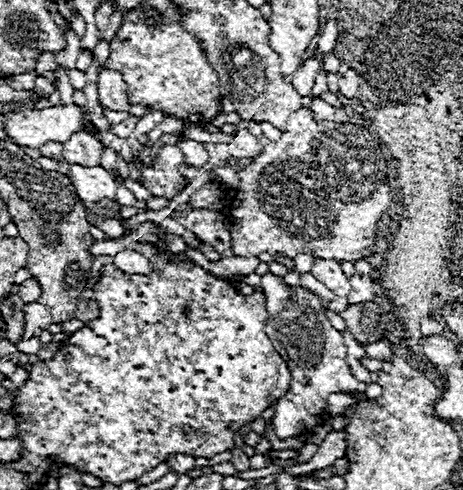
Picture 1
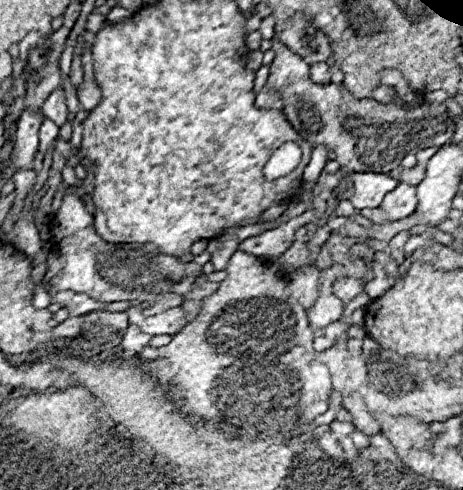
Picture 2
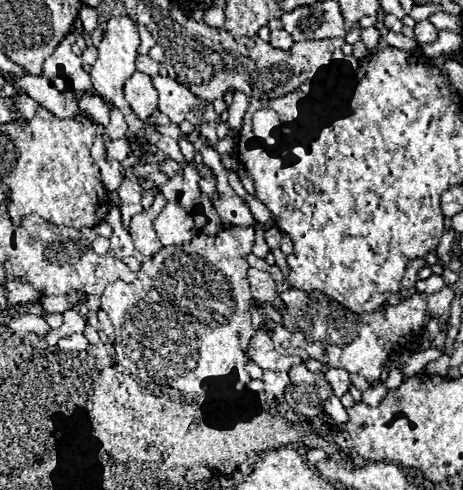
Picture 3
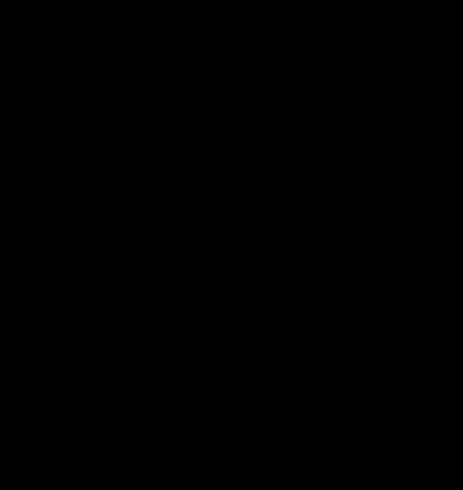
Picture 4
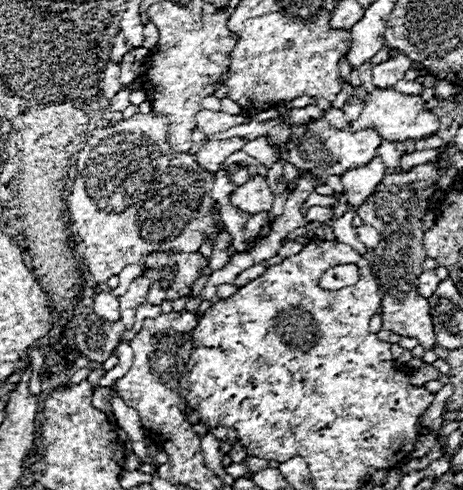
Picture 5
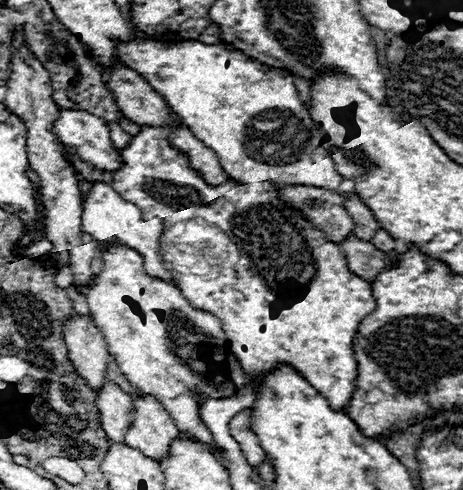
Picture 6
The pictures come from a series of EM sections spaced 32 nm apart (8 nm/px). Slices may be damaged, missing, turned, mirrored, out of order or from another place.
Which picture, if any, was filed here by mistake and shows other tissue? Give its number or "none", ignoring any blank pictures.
6

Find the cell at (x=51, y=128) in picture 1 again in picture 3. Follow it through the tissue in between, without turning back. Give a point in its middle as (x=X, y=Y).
(x=117, y=54)

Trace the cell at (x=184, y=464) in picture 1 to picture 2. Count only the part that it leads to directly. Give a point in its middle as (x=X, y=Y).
(x=87, y=94)

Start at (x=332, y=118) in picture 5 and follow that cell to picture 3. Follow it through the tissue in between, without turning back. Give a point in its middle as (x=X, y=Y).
(x=117, y=129)

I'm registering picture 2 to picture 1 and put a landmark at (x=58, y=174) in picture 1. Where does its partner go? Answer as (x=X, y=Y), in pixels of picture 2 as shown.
(x=395, y=165)

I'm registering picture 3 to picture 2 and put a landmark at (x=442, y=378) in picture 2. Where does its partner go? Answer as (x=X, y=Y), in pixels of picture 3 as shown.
(x=13, y=218)

